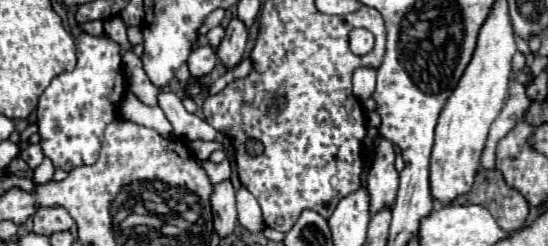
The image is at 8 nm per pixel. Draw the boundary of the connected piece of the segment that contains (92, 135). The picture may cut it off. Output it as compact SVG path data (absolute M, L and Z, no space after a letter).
M82 32L76 36L78 64L70 72L58 74L40 96L38 134L42 136L40 146L56 168L70 172L76 166L94 164L100 154L104 128L116 120L116 108L122 100L126 86L122 76L122 54L118 42L108 34L90 36Z

